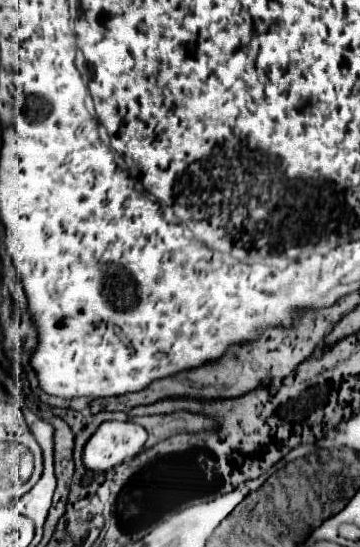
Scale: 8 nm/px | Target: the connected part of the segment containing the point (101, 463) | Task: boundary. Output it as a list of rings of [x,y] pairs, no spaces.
[[[116,420],[102,422],[84,446],[84,466],[102,472],[116,464],[122,464],[142,450],[146,438],[146,430],[138,424]]]

